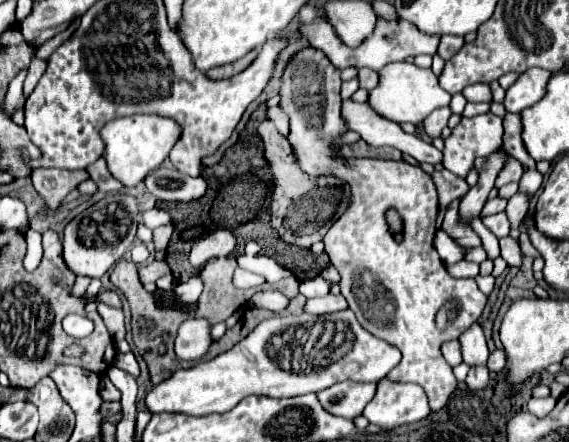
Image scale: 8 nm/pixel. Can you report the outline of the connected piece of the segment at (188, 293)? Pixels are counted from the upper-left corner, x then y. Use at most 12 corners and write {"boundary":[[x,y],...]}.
{"boundary":[[200,276],[178,284],[174,290],[182,302],[194,304],[202,294]]}

